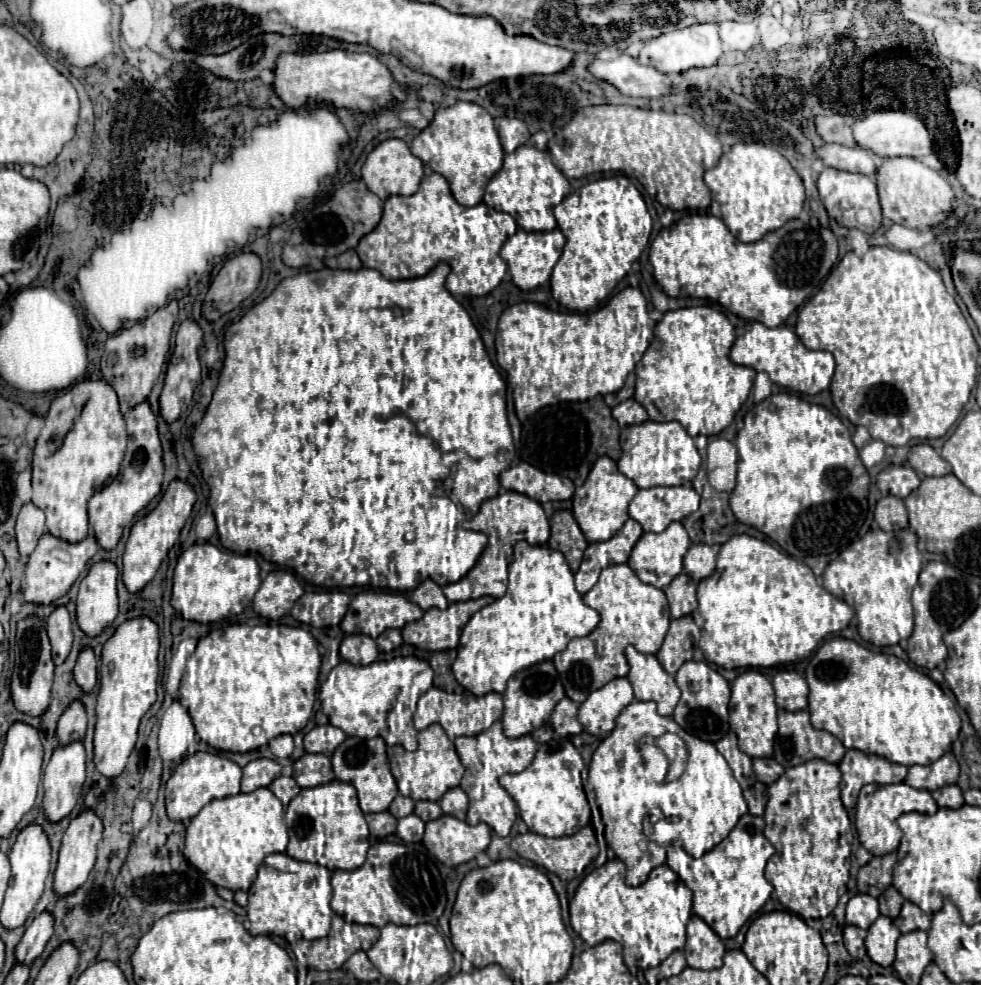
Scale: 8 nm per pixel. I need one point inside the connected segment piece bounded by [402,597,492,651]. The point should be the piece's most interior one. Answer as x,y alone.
438,630

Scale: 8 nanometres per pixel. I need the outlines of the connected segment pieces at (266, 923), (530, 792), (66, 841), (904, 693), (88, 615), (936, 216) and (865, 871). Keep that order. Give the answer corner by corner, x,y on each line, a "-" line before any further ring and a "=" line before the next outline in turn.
274,853
264,859
264,865
256,881
248,890
248,904
243,925
250,931
250,935
278,935
286,937
288,943
294,943
298,939
320,939
330,931
330,919
332,919
330,899
332,899
332,887
330,887
330,871
326,867
296,861
286,853
=
552,739
538,747
538,753
528,769
514,775
502,775
500,785
510,793
520,809
520,817
532,833
544,837
574,835
580,827
592,826
597,839
599,854
593,865
599,868
607,861
608,845
604,837
604,824
596,804
593,789
584,781
582,774
586,764
580,752
568,739
=
82,811
76,819
70,821
70,827
64,833
60,851
58,851
58,865
54,869
54,891
56,895
72,895
76,887
82,887
88,879
88,873
96,861
96,845
102,839
102,823
92,811
=
834,637
830,641
816,651
806,667
806,681
810,687
808,711
816,729
836,735
846,749
884,755
884,759
892,759
892,763
900,763
904,767
934,763
952,747
960,733
960,717
954,701
946,697
930,677
912,669
894,655
874,653
856,641
844,637
=
96,563
80,583
76,621
88,637
98,637
118,615
118,569
114,563
=
896,157
896,159
882,159
880,167
876,169
876,187
882,205
882,213
886,219
906,225
916,231
930,231
936,225
942,225
946,217
952,215
952,201
954,193
948,181
928,165
912,157
=
888,853
882,857
872,857
870,863
866,863
858,871
858,891
866,893
868,887
878,887
886,889
892,883
892,867
896,863
896,853

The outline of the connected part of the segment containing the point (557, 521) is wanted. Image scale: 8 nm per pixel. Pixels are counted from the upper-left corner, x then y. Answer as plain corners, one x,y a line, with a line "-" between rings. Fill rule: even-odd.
558,511
552,515
548,545
568,559
568,565
574,573
578,571
588,543
570,511

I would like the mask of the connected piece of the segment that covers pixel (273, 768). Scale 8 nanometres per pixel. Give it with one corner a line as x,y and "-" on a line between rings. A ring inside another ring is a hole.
256,759
244,767
242,793
252,793
260,787
268,787
280,775
280,765
272,759

